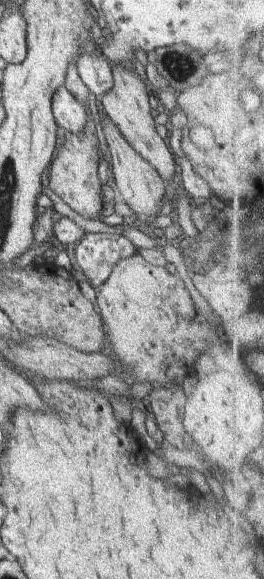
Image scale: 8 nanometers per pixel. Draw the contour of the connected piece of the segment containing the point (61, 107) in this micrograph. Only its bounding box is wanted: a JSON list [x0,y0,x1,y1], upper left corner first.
[51,86,88,134]

